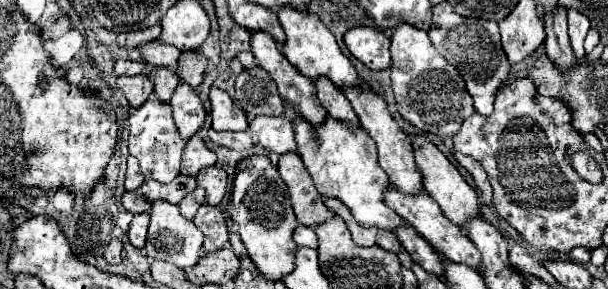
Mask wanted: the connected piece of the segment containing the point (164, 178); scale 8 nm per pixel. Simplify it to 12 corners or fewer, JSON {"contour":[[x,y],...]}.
{"contour":[[151,97],[129,121],[129,153],[145,179],[179,175],[171,105]]}

